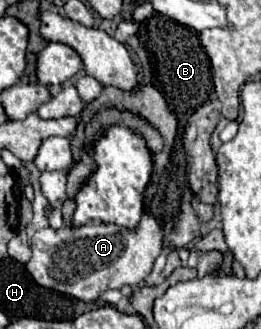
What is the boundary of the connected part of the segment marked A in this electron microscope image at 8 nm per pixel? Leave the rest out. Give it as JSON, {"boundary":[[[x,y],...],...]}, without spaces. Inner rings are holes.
{"boundary":[[[147,213],[135,231],[105,223],[87,223],[75,229],[67,225],[61,229],[45,227],[33,235],[31,249],[33,257],[25,267],[41,287],[91,303],[107,289],[121,289],[123,285],[135,287],[145,281],[163,249],[163,229],[157,219]]]}

